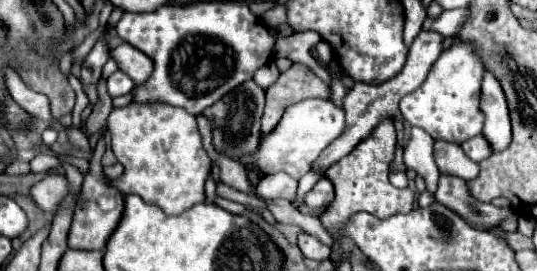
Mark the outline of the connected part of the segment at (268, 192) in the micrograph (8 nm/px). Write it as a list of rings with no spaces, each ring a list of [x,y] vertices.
[[[268,174],[260,180],[258,184],[258,194],[262,198],[286,198],[294,200],[296,198],[296,188],[298,180],[290,178],[288,174]]]

